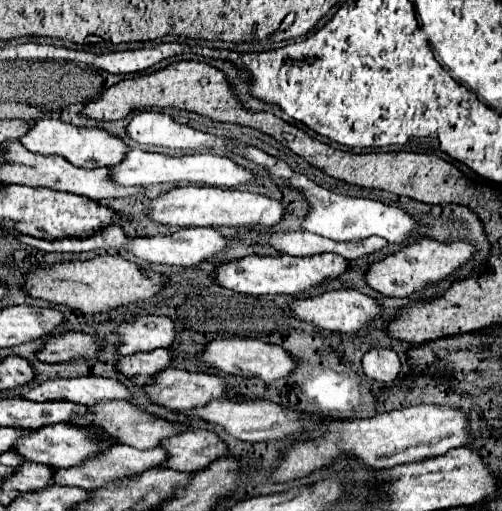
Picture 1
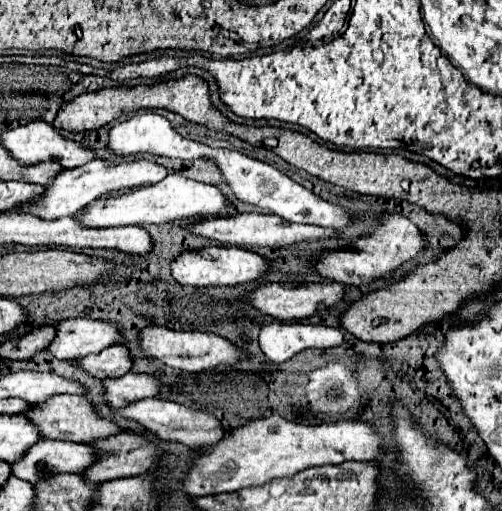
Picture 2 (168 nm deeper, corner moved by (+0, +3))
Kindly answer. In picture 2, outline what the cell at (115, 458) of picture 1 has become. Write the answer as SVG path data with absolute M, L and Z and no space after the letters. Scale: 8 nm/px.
M40 439L30 447L22 459L14 461L12 475L30 483L44 479L46 475L58 473L82 473L98 459L90 445L72 441L50 441Z

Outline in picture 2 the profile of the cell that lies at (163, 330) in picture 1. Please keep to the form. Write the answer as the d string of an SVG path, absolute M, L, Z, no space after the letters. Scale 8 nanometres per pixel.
M86 317L64 319L56 323L54 329L56 337L48 345L48 351L58 359L80 359L122 341L122 335L114 323Z

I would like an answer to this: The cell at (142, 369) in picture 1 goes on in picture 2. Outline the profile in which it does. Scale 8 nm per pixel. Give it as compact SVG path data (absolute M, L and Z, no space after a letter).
M112 345L102 353L86 355L82 359L76 359L74 363L96 379L122 377L132 367L132 359L128 357L128 349L122 347L122 345Z

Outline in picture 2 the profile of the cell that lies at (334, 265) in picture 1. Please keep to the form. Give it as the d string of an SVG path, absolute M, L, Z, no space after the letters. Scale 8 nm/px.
M204 247L200 251L186 251L180 253L172 265L172 277L180 285L194 285L194 287L206 287L206 285L238 285L238 283L250 283L258 277L262 277L270 267L254 251L240 249L240 247Z

